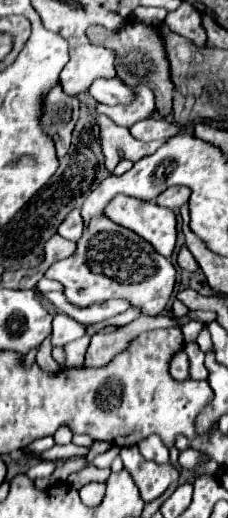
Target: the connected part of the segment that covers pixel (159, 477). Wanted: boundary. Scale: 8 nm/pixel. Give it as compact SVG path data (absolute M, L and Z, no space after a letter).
M136 446L122 448L120 458L124 462L124 468L134 478L134 482L140 490L140 498L144 502L156 500L172 482L178 480L178 470L172 464L148 462L140 456Z

